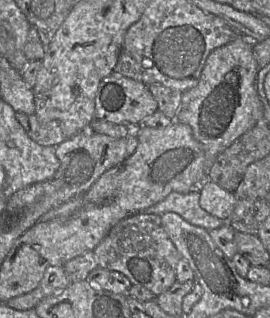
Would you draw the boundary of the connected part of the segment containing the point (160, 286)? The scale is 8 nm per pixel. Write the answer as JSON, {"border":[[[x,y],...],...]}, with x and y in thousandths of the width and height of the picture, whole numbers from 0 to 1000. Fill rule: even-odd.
{"border":[[[504,670],[426,704],[344,796],[363,836],[463,865],[489,896],[519,896],[585,931],[652,884],[652,836],[670,802],[611,726],[596,679]]]}

